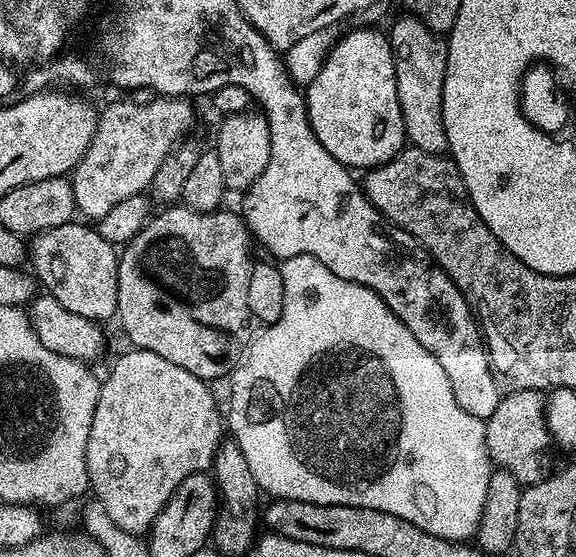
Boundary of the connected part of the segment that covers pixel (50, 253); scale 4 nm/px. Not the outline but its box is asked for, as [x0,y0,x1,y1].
[28,220,119,324]

